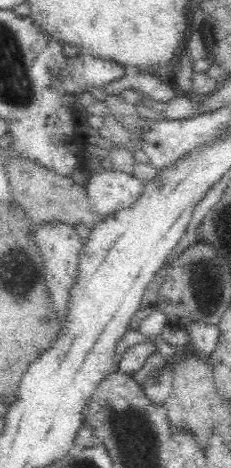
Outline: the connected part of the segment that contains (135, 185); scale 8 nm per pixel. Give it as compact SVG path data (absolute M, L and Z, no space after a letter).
M117 169L106 170L100 173L94 171L90 174L88 184L85 186L89 204L95 212L100 215L112 215L121 210L121 208L129 208L129 204L133 204L139 196L144 192L144 182L133 174L127 174Z

